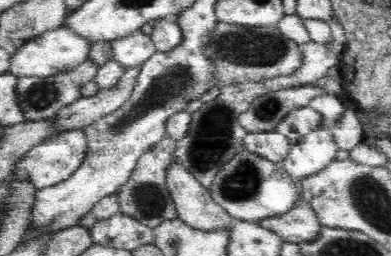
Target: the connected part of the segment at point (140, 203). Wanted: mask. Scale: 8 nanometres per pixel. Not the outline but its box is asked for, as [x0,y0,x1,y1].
[117,135,179,229]

